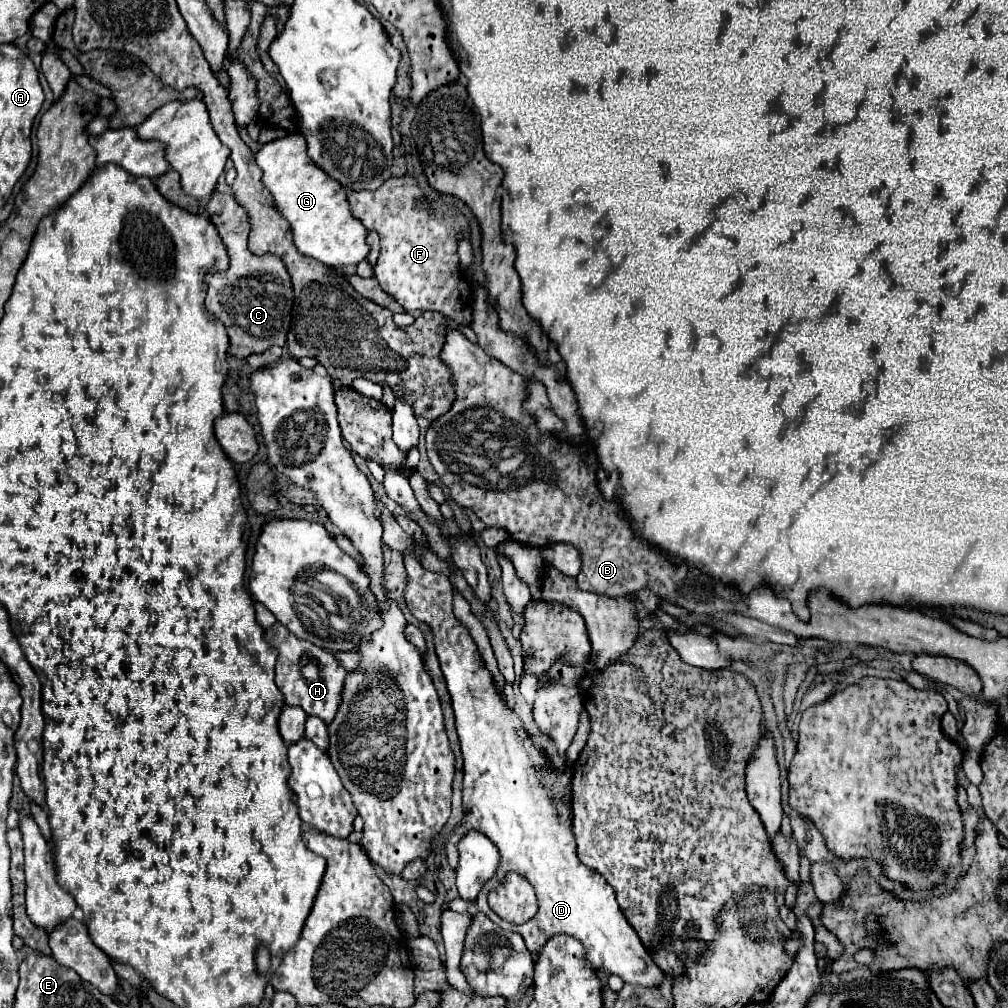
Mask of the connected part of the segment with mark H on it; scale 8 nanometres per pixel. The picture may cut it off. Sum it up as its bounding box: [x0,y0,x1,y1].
[265,625,347,723]

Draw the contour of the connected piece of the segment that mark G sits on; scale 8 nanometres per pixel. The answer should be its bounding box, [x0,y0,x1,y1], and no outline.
[255,133,369,269]

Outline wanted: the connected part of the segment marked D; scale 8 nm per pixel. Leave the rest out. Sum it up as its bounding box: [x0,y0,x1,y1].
[403,549,663,987]

